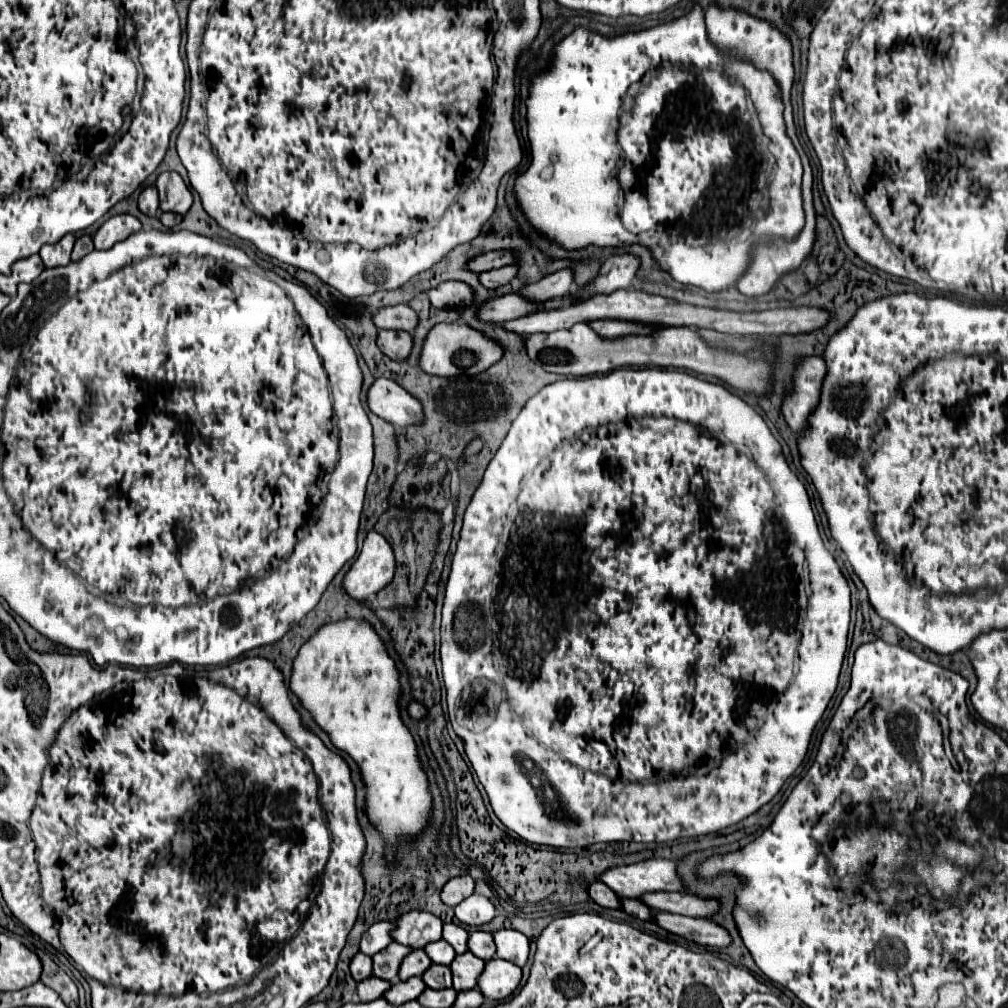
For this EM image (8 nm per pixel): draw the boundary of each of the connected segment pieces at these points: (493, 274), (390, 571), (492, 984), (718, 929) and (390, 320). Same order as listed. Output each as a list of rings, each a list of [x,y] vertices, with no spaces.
[[[510,264],[510,266],[502,266],[502,268],[498,268],[498,270],[482,272],[482,274],[480,274],[480,282],[482,282],[486,288],[494,290],[494,288],[498,288],[498,286],[508,284],[512,278],[516,278],[516,274],[518,274],[518,266],[516,266],[516,264]]]
[[[370,530],[360,556],[344,578],[344,588],[352,598],[368,600],[392,582],[394,572],[396,560],[390,542],[376,530]]]
[[[494,958],[486,962],[486,968],[478,978],[478,988],[486,998],[502,1000],[508,998],[518,988],[520,980],[522,980],[522,970],[516,964]]]
[[[656,912],[654,918],[656,918],[656,924],[666,928],[668,932],[684,936],[684,938],[696,942],[696,944],[702,944],[702,946],[726,948],[726,946],[732,944],[730,932],[714,920],[690,918],[690,916],[678,916],[678,914],[664,914],[664,912]]]
[[[398,304],[398,306],[388,306],[378,310],[374,314],[374,322],[382,330],[404,330],[414,334],[418,326],[418,314],[406,304]]]

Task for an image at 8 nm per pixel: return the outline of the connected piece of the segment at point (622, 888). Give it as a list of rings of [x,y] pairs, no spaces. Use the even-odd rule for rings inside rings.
[[[658,858],[610,868],[600,874],[600,880],[618,892],[620,898],[638,898],[648,892],[686,892],[678,876],[678,864]]]

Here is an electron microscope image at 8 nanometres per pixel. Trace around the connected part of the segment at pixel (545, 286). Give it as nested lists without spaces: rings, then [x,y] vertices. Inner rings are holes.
[[[562,268],[554,274],[544,276],[540,282],[528,284],[520,290],[522,296],[530,300],[552,300],[558,296],[566,296],[574,284],[574,270],[572,268]]]

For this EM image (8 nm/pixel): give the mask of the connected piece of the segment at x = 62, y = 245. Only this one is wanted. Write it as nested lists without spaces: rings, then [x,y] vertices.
[[[66,234],[62,240],[58,240],[58,244],[50,244],[46,248],[42,248],[40,256],[42,256],[46,268],[70,264],[70,252],[72,252],[74,240],[76,240],[74,234]]]

